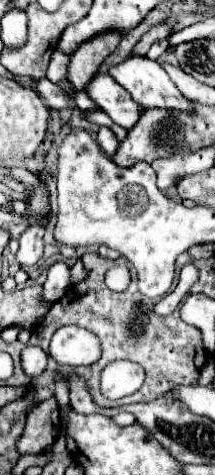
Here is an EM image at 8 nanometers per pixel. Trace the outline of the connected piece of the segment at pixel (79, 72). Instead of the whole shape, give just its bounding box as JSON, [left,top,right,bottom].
[69,31,121,89]

